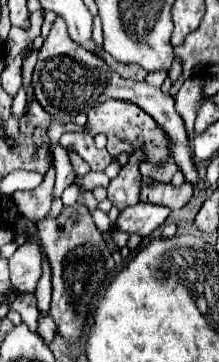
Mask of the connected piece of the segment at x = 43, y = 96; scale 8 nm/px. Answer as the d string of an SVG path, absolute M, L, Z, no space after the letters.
M57 18L51 26L51 32L47 40L43 42L43 48L39 50L39 60L33 70L33 88L37 102L55 118L67 120L81 112L89 112L91 108L103 104L105 100L127 100L143 108L149 116L155 118L155 122L167 132L171 140L171 156L179 164L183 176L187 182L197 184L197 170L191 160L189 152L189 140L183 126L181 116L175 112L175 100L173 96L163 96L163 92L155 86L149 86L145 82L125 80L115 70L111 70L105 60L95 56L93 52L87 52L85 48L79 48L79 44L73 44L71 36L67 36L67 24L63 24L63 18Z

